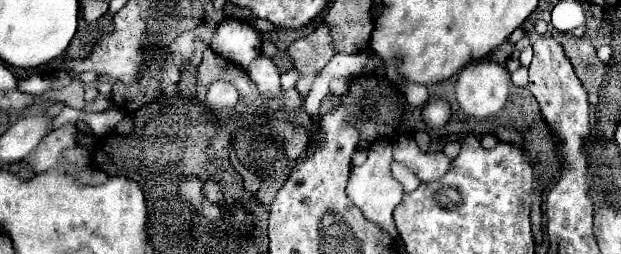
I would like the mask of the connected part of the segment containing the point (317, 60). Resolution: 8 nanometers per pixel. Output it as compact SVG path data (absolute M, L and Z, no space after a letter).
M324 23L316 27L310 35L294 41L288 47L288 55L294 61L294 67L300 71L300 79L296 83L296 91L306 97L316 73L334 57L330 27Z

